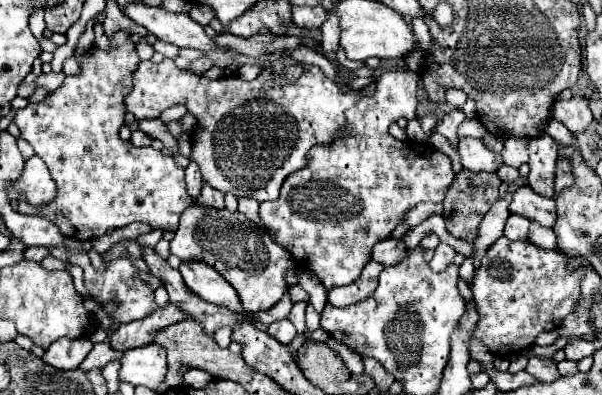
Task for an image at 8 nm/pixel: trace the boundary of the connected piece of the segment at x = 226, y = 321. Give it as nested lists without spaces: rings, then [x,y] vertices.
[[[151,247],[143,249],[143,259],[149,265],[151,273],[163,281],[163,287],[169,293],[169,301],[173,305],[177,305],[187,317],[197,321],[207,335],[213,335],[219,327],[225,327],[225,325],[231,327],[233,319],[253,321],[251,315],[241,317],[241,315],[229,311],[227,307],[217,307],[213,303],[205,303],[201,297],[193,295],[193,291],[189,291],[189,287],[185,287],[181,273],[177,269],[171,269],[169,263],[165,259],[161,259]]]

